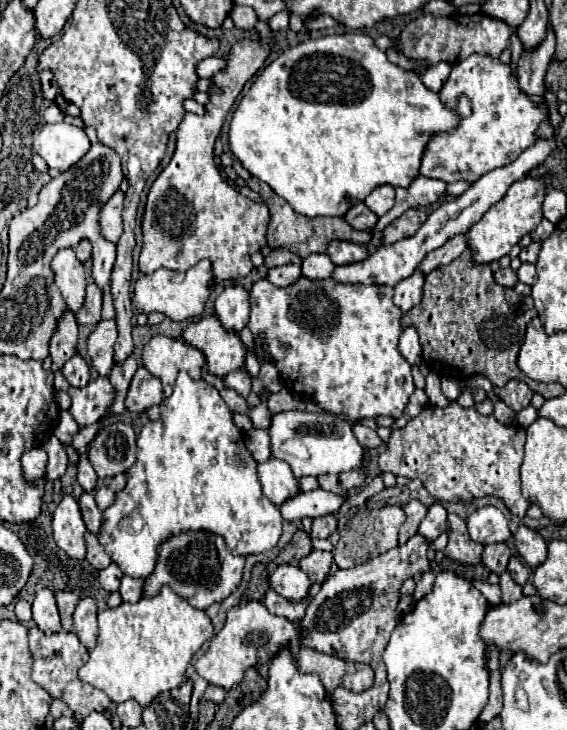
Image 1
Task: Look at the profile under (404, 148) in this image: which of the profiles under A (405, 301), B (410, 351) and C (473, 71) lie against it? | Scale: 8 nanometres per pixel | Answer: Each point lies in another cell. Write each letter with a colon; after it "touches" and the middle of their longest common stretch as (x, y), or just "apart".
A: apart
B: apart
C: touches (449, 131)

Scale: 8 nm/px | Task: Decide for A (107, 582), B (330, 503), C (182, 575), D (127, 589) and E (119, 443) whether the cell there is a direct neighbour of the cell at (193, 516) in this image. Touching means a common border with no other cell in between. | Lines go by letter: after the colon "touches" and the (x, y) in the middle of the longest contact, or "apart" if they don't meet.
A: touches (118, 566)
B: touches (280, 514)
C: touches (194, 530)
D: touches (134, 577)
E: touches (135, 453)

